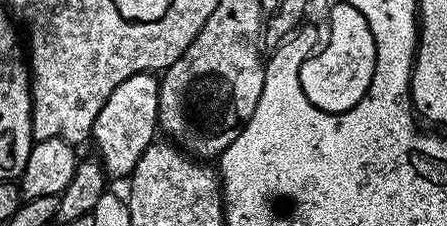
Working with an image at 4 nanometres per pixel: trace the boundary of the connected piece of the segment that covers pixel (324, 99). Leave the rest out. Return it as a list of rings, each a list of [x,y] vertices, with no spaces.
[[[349,16],[341,22],[341,26],[333,26],[329,35],[324,35],[318,45],[315,56],[303,60],[303,68],[299,68],[299,80],[303,84],[303,92],[312,105],[318,105],[325,112],[349,111],[359,101],[369,98],[369,90],[373,90],[373,78],[377,78],[377,62],[381,62],[379,44],[375,44],[375,36],[360,16]]]

